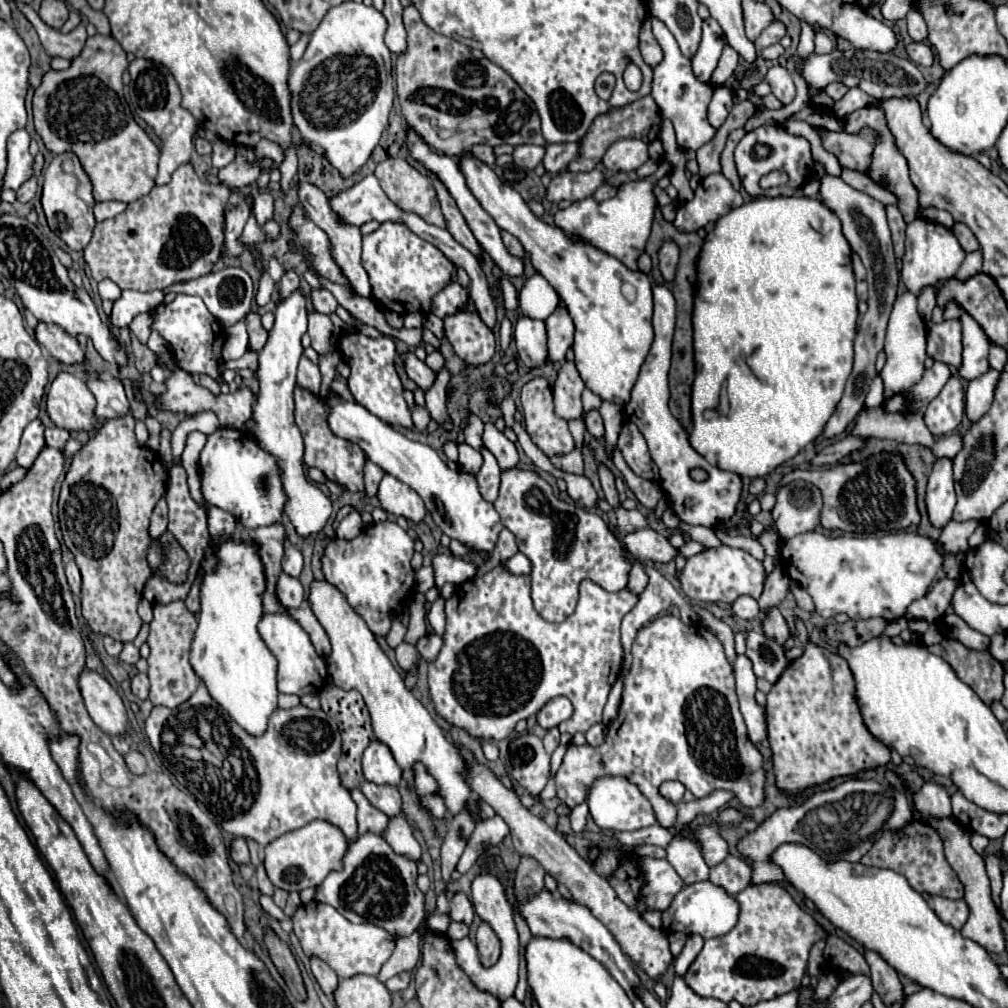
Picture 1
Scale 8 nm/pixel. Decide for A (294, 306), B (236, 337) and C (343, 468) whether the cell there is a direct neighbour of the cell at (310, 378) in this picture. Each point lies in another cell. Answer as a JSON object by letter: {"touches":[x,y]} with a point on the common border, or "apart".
{"A":{"touches":[296,369]},"B":"apart","C":{"touches":[307,389]}}

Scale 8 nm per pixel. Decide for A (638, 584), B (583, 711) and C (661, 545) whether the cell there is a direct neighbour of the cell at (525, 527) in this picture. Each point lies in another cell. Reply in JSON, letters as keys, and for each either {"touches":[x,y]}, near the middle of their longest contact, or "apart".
{"A":{"touches":[629,574]},"B":{"touches":[577,600]},"C":{"touches":[615,536]}}

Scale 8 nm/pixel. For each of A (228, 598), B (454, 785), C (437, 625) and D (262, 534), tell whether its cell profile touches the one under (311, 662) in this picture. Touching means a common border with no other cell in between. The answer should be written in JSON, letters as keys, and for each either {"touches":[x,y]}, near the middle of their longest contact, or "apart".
{"A":{"touches":[269,651]},"B":{"touches":[327,670]},"C":"apart","D":{"touches":[273,612]}}

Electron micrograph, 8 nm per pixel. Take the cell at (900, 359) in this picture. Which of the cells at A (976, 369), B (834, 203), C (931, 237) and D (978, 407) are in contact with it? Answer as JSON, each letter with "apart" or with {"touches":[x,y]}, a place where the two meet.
{"A":"apart","B":{"touches":[888,320]},"C":{"touches":[910,291]},"D":"apart"}

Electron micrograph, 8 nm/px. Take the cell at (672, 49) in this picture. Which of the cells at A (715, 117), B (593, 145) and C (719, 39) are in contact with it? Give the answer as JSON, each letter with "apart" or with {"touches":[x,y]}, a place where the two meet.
{"A":{"touches":[706,110]},"B":{"touches":[657,106]},"C":{"touches":[696,77]}}

